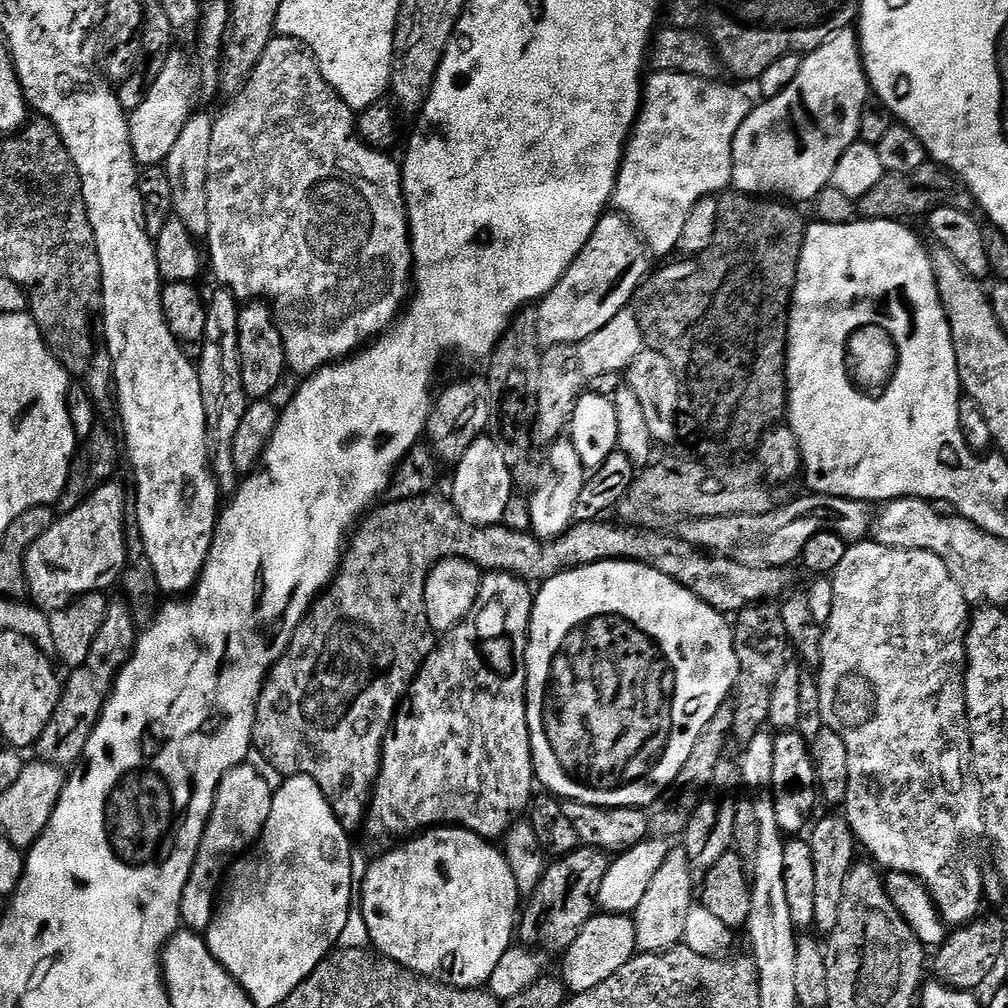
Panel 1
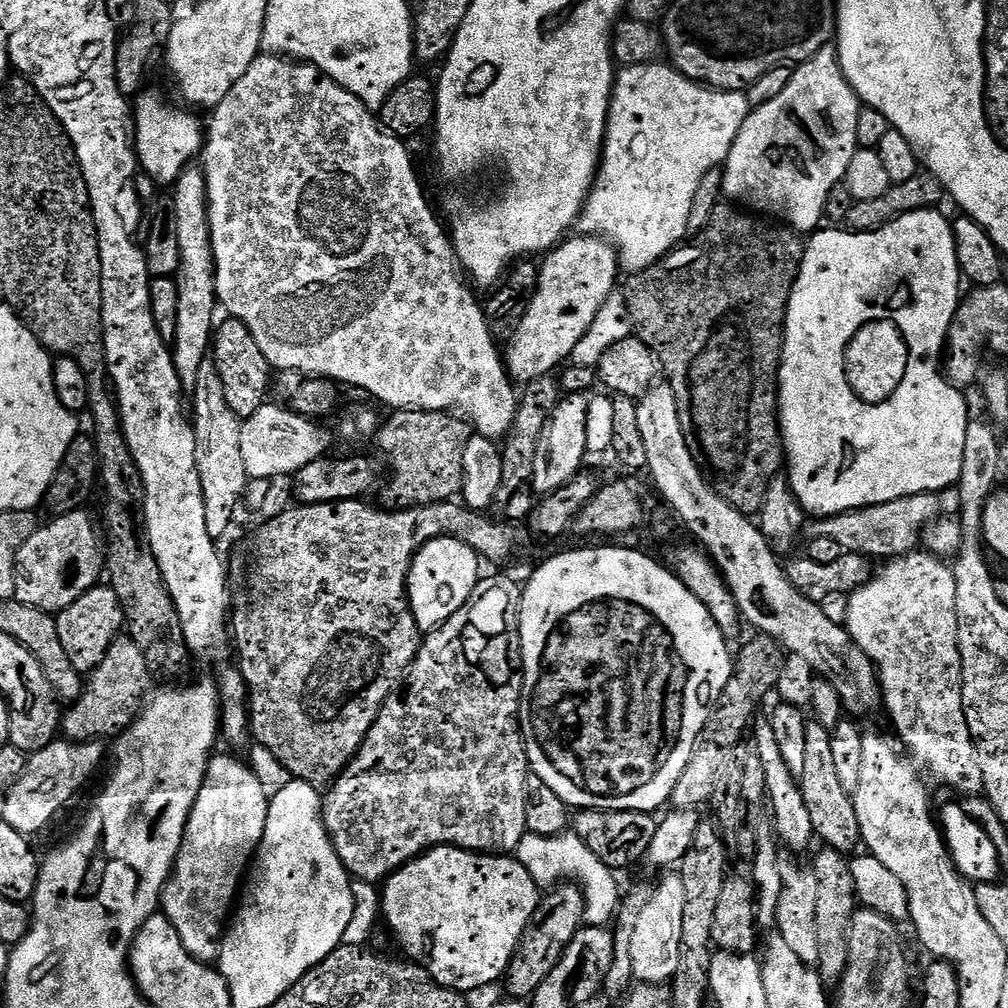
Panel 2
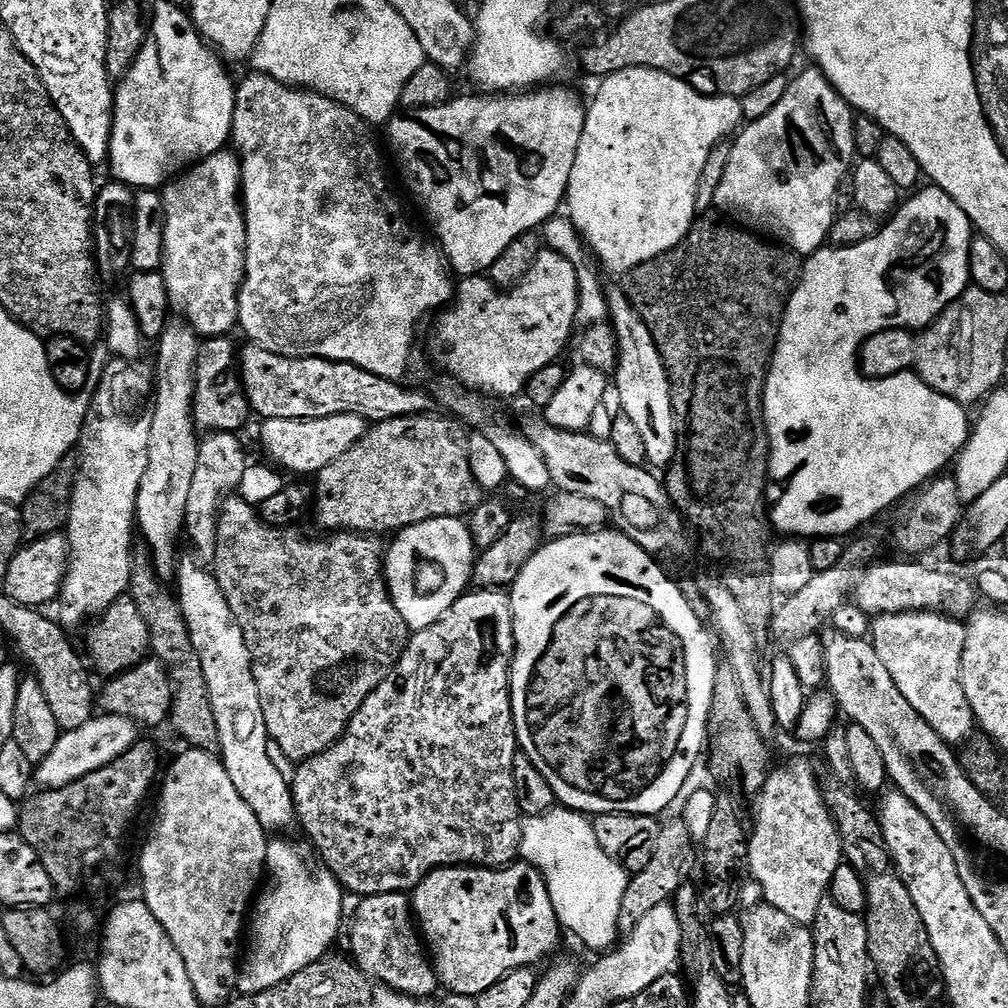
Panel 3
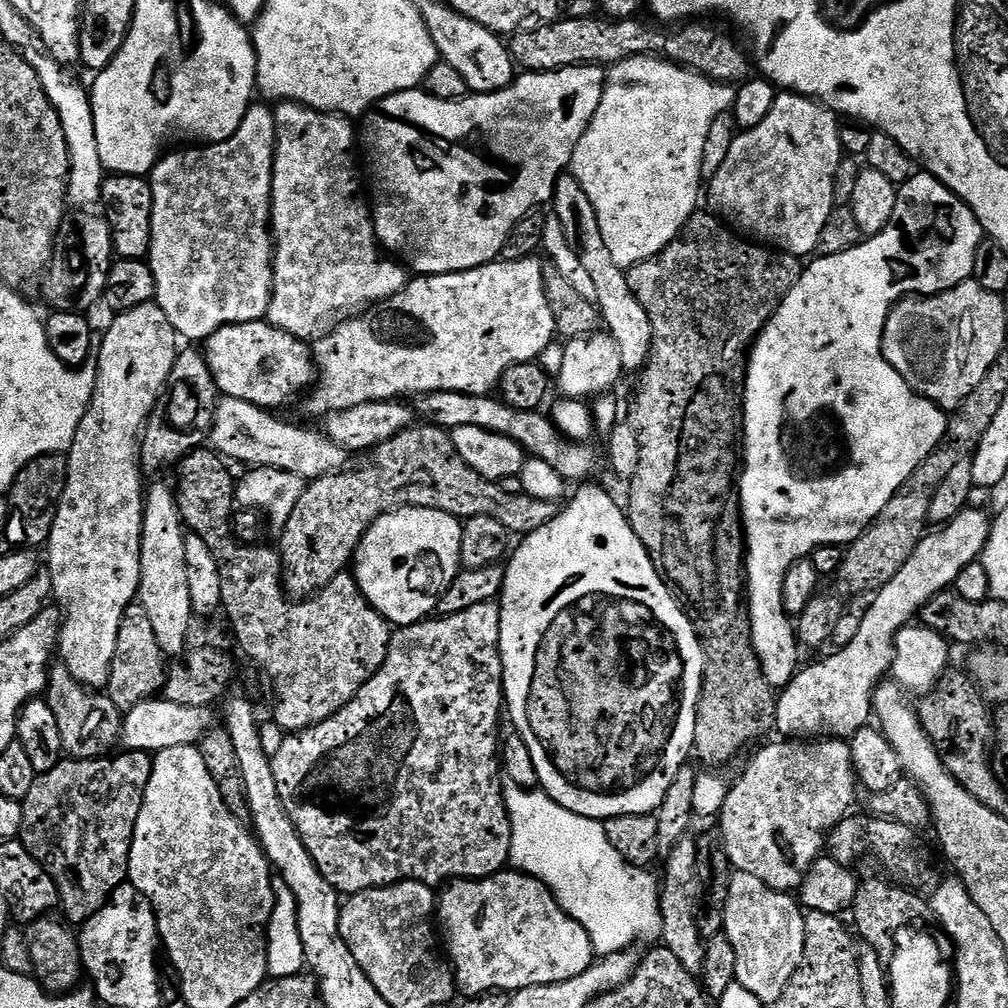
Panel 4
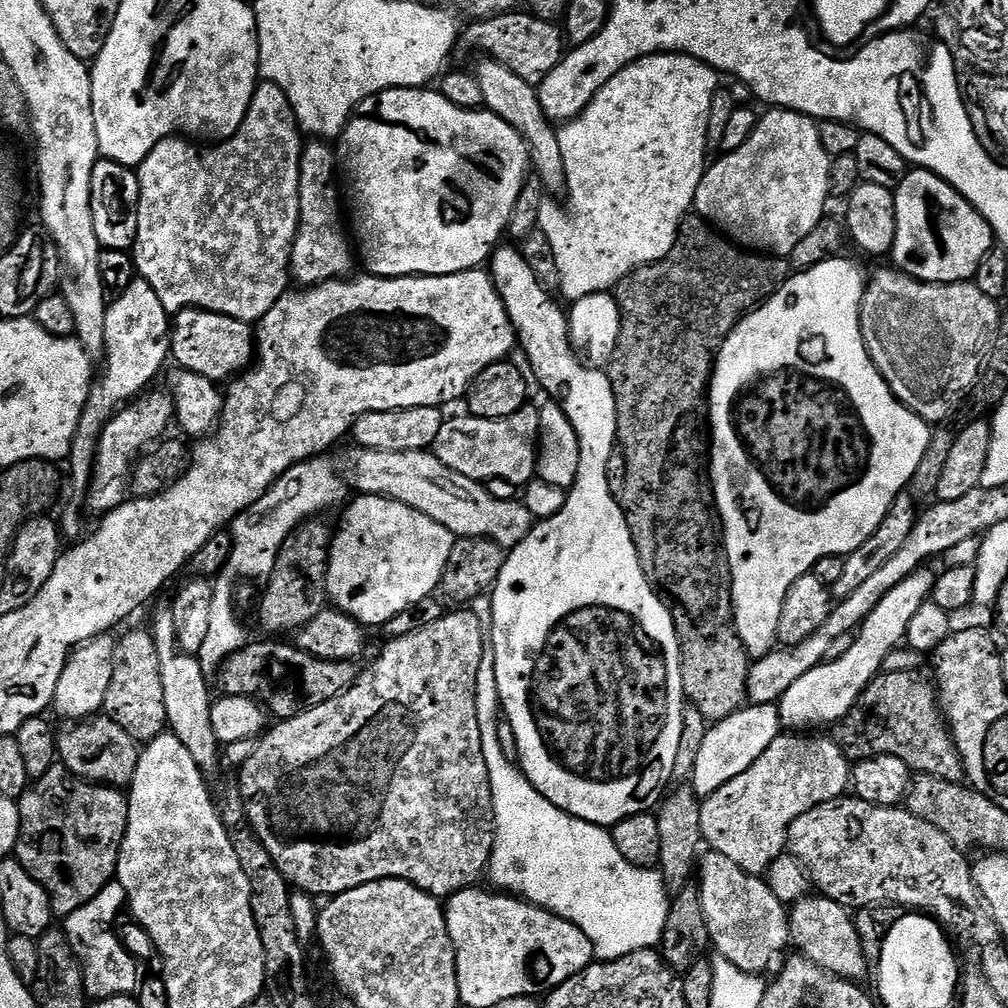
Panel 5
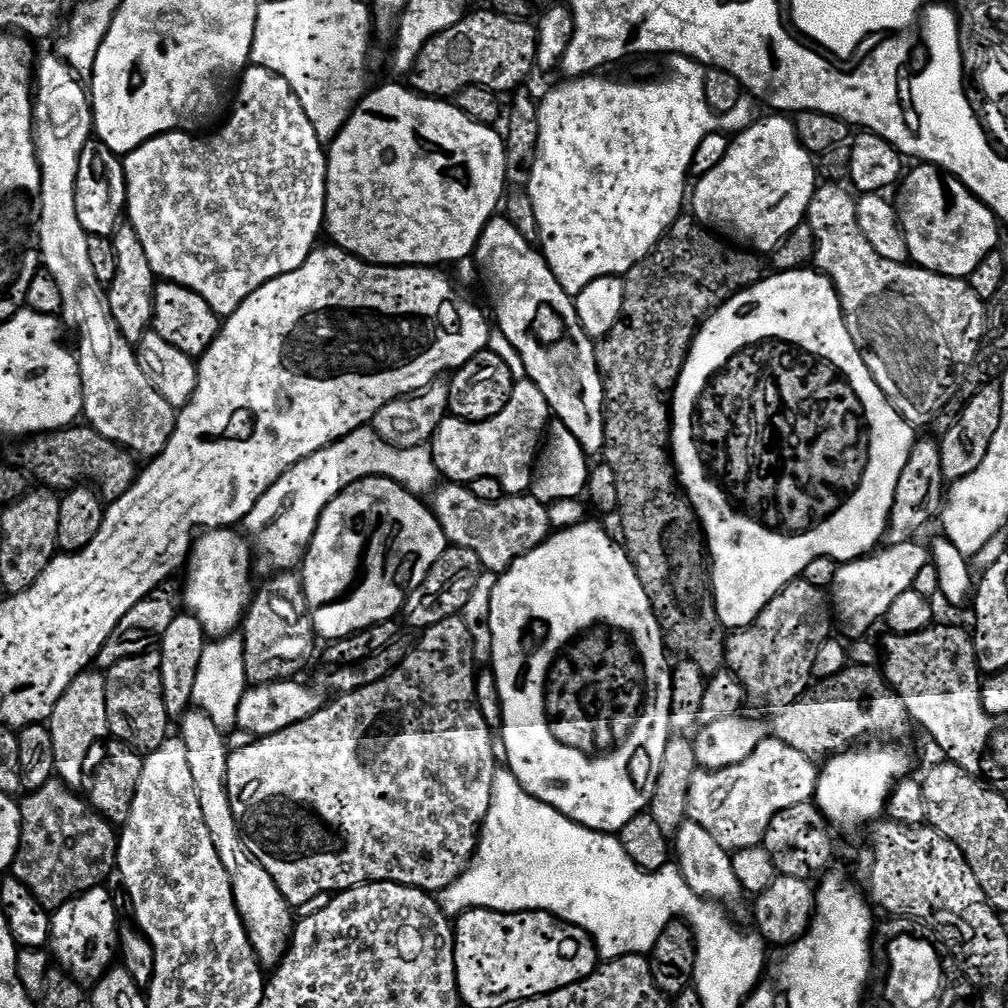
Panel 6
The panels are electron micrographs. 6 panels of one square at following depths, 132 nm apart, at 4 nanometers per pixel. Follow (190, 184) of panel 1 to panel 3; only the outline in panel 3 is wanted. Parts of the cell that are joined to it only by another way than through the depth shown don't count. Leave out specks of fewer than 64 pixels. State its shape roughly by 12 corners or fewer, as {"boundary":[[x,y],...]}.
{"boundary":[[201,337],[155,345],[150,450],[136,527],[165,582],[200,449],[192,402]]}

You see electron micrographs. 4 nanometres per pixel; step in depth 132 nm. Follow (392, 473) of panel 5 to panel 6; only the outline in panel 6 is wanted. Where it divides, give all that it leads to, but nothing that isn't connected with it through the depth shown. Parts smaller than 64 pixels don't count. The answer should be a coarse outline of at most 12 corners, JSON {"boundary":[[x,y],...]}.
{"boundary":[[451,482],[430,507],[449,545],[506,571],[550,535],[548,505]]}

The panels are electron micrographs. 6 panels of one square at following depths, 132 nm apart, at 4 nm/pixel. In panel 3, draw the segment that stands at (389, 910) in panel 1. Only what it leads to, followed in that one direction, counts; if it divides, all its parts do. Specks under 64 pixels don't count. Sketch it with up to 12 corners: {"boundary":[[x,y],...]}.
{"boundary":[[527,862],[436,868],[410,896],[448,994],[547,961],[562,925]]}

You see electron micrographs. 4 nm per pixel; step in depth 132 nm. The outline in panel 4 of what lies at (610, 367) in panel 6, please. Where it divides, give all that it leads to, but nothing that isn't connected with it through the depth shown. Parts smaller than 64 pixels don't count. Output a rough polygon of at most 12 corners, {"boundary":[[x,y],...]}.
{"boundary":[[697,210],[627,269],[626,515],[704,651],[695,759],[776,726],[740,518],[750,349],[802,271]]}

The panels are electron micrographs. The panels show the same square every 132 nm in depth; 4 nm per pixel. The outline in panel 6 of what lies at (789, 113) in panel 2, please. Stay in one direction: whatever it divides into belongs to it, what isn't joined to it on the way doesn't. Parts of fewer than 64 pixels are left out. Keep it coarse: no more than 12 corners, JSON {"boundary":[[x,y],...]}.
{"boundary":[[784,114],[749,123],[690,192],[756,254],[805,223],[817,161]]}

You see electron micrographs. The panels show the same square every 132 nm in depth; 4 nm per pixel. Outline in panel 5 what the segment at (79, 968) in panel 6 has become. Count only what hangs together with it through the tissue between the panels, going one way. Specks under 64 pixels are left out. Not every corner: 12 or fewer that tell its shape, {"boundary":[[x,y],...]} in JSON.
{"boundary":[[113,882],[63,917],[93,1001],[132,996],[142,973],[116,937]]}

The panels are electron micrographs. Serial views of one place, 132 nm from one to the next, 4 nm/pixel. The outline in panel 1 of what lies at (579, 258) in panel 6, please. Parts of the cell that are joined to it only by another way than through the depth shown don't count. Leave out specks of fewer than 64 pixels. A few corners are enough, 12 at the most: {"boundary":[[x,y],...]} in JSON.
{"boundary":[[652,72],[611,207],[653,257],[732,183],[735,83]]}

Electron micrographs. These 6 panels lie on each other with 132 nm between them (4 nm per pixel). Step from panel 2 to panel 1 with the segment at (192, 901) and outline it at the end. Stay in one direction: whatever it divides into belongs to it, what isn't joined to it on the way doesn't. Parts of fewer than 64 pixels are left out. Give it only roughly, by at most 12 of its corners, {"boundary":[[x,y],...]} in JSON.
{"boundary":[[231,768],[196,851],[180,922],[207,933],[230,865],[270,818],[273,785]]}

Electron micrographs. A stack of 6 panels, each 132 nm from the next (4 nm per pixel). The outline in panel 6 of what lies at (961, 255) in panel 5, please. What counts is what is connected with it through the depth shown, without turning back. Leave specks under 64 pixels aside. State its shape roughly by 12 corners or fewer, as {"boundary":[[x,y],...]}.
{"boundary":[[920,162],[898,188],[911,263],[971,277],[997,251],[996,215]]}

